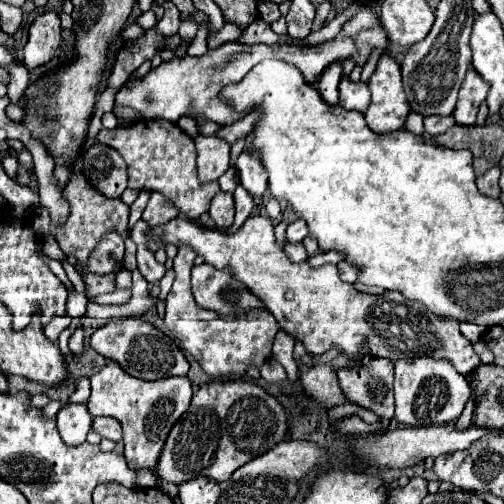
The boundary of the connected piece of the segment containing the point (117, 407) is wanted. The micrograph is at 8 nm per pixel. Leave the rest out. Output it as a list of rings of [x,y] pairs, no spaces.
[[[108,360],[108,364],[96,372],[92,378],[92,394],[88,398],[88,410],[96,410],[92,416],[112,416],[124,428],[124,456],[132,470],[150,468],[158,460],[158,452],[166,442],[166,436],[174,422],[186,412],[192,398],[192,384],[186,376],[182,378],[162,378],[146,382],[122,372],[122,368]]]

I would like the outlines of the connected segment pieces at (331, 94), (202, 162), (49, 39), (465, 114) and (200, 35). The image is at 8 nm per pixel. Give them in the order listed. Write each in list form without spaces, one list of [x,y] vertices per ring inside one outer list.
[[[340,62],[330,64],[330,72],[322,72],[322,76],[318,78],[316,88],[322,92],[322,98],[326,98],[330,104],[338,104],[338,82],[342,76],[342,66]]]
[[[198,136],[198,180],[202,184],[218,180],[230,168],[230,146],[218,136]]]
[[[46,10],[28,28],[28,42],[24,46],[26,68],[36,68],[48,62],[60,44],[60,18],[54,10]]]
[[[470,64],[468,74],[460,88],[456,110],[454,110],[456,122],[462,126],[472,126],[476,122],[478,106],[486,100],[488,92],[490,92],[490,84],[486,84],[486,80],[482,80],[482,76],[478,76],[474,66]]]
[[[201,25],[198,28],[198,32],[196,32],[196,38],[190,42],[190,46],[188,46],[188,56],[202,56],[202,54],[206,54],[208,51],[207,44],[207,28],[206,25]]]

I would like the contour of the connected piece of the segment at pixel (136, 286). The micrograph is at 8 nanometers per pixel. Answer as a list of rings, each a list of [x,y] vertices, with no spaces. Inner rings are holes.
[[[134,270],[134,280],[132,280],[132,298],[126,304],[120,306],[102,306],[96,302],[88,302],[86,306],[86,316],[92,318],[140,318],[144,312],[148,312],[150,308],[154,308],[160,300],[154,298],[148,292],[148,284],[144,280],[144,276],[140,274],[139,270]]]

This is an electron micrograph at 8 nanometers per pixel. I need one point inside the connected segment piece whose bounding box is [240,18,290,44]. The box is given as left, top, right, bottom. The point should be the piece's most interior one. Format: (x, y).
(259, 31)

